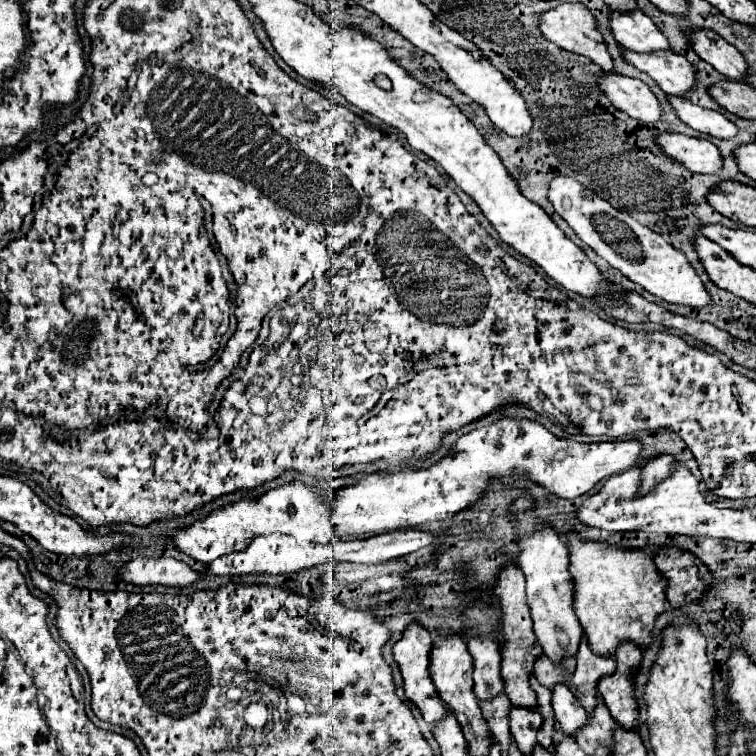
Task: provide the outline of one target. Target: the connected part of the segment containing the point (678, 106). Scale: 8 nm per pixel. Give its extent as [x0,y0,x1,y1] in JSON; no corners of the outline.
[669,96,739,140]

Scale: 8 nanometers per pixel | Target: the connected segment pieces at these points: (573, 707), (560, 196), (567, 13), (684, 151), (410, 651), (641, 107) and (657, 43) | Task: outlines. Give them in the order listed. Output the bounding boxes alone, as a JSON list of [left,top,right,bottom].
[[551,684,587,734],[549,176,713,308],[541,2,613,72],[659,134,723,174],[393,622,447,724],[599,74,661,124],[611,10,671,52]]

